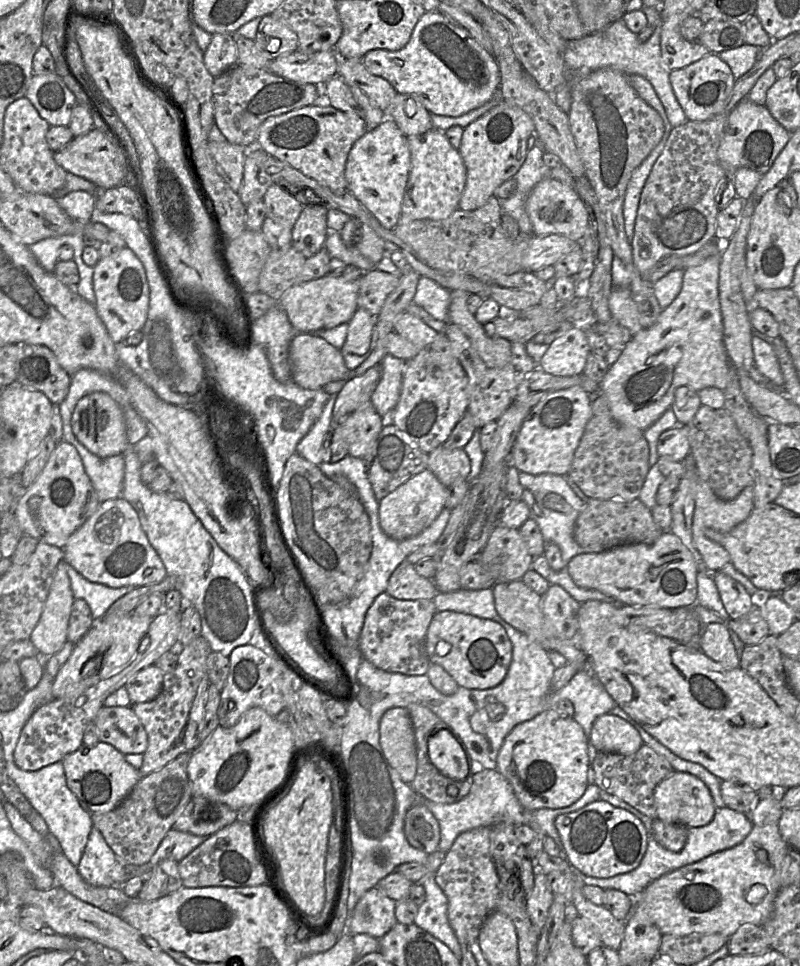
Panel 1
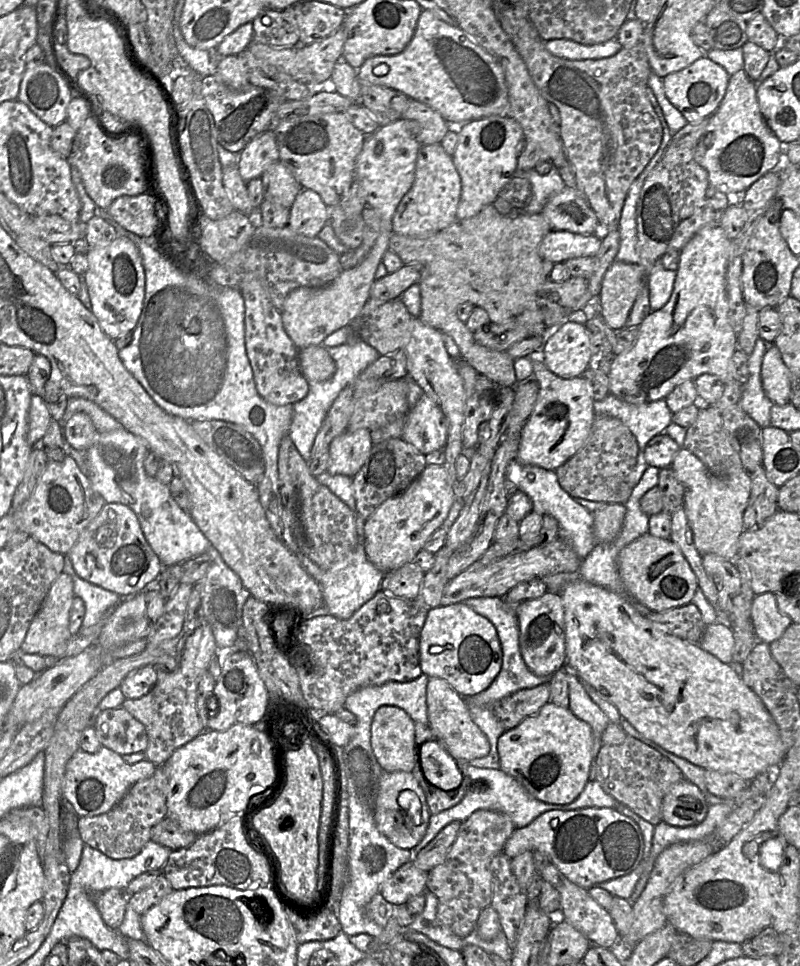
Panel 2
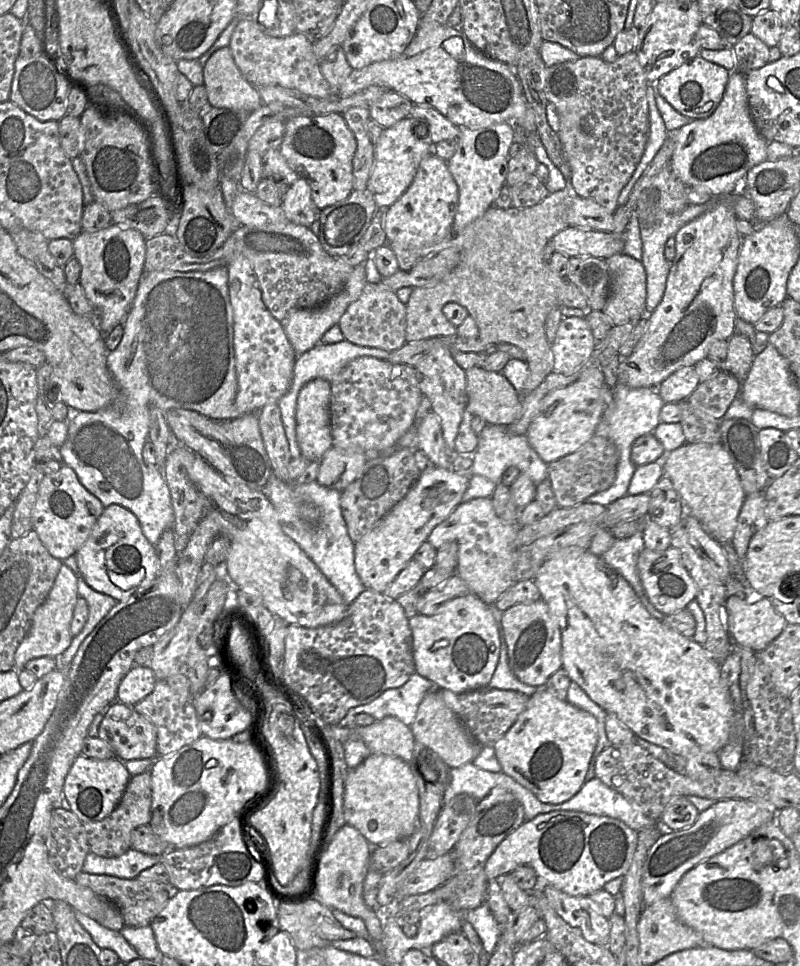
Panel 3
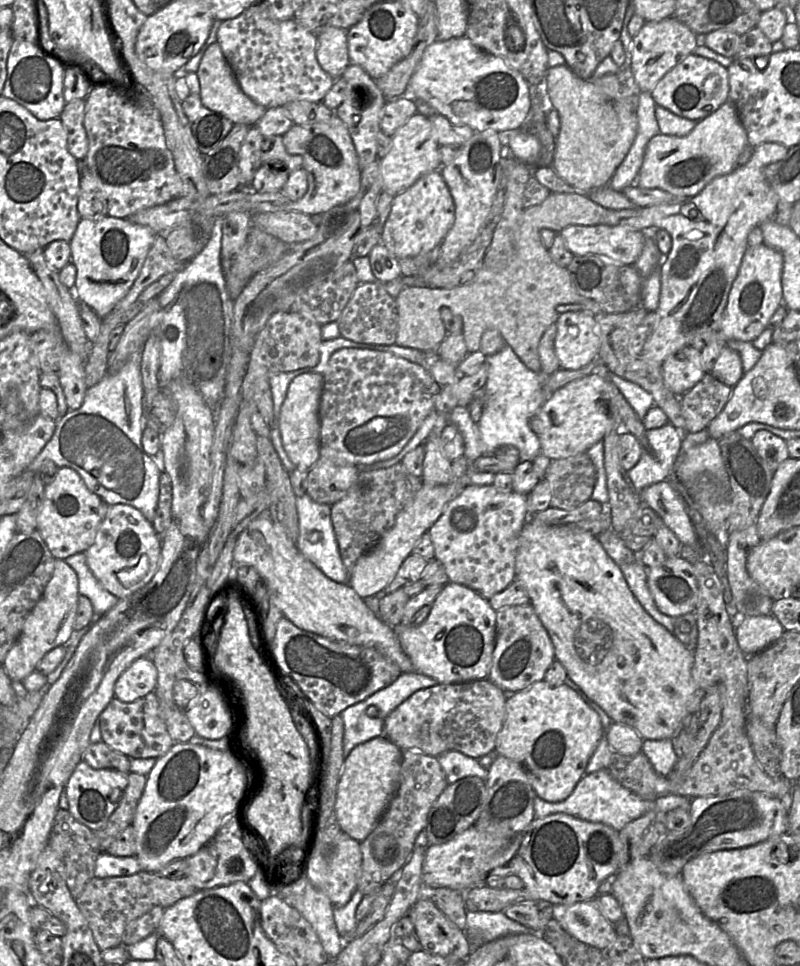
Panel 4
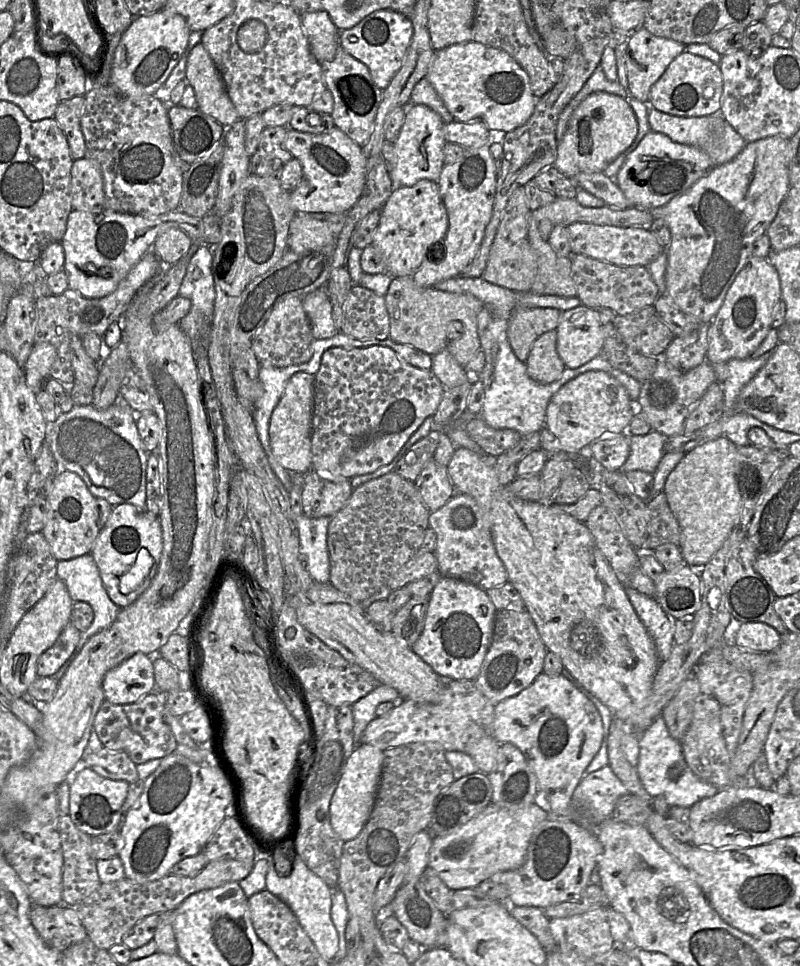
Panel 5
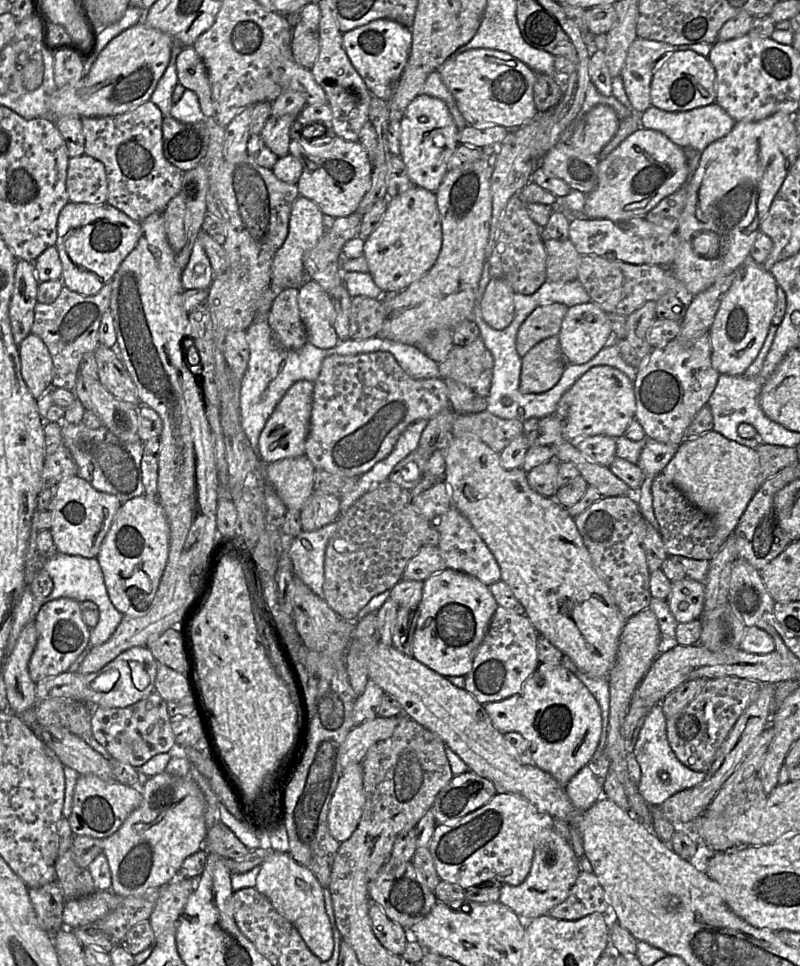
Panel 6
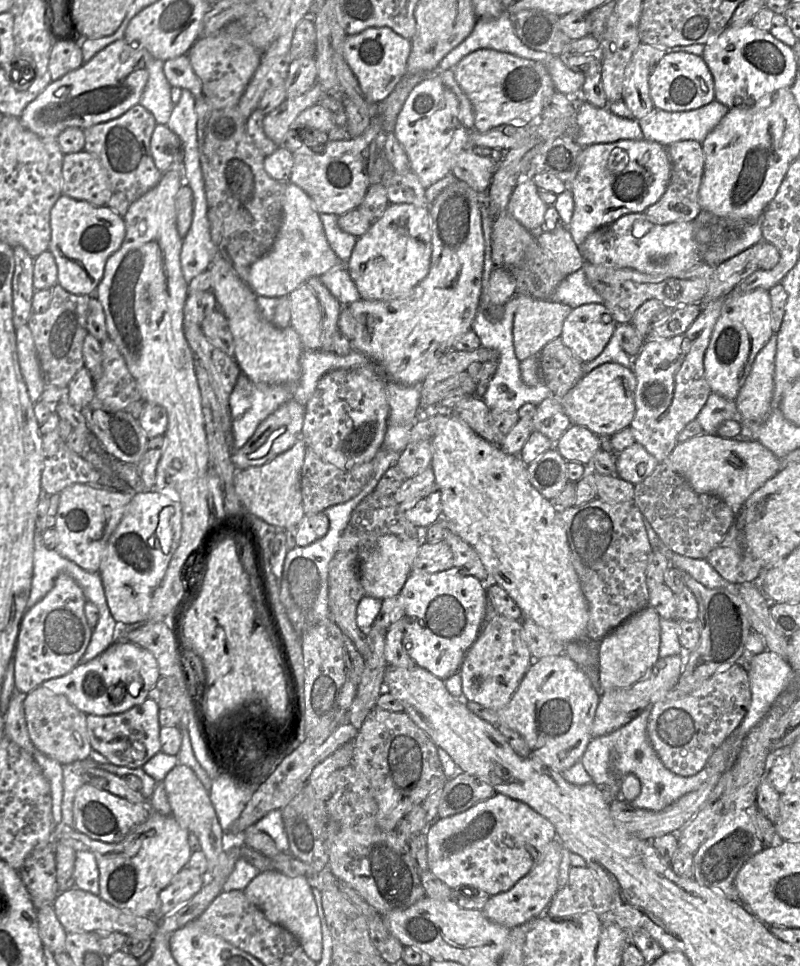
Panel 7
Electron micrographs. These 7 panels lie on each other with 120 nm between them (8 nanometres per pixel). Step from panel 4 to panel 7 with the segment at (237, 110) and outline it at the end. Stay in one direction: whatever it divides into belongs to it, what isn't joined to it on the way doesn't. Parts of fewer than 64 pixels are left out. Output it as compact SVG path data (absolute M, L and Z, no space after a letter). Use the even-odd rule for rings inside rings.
M187 54L164 61L163 72L172 87L187 89L195 99L203 99L201 80L194 72Z

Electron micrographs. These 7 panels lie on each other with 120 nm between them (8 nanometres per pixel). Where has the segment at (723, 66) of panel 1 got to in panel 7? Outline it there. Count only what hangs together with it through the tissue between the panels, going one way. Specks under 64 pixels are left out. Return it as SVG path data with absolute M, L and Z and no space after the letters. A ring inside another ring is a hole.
M668 52L653 67L649 89L655 109L676 112L704 106L715 99L714 79L702 57L688 52Z

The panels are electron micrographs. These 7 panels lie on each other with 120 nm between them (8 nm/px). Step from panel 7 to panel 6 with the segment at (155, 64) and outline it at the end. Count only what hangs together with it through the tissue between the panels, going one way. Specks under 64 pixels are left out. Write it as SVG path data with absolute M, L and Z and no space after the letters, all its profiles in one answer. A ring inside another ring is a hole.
M173 43L169 64L149 99L160 109L163 117L170 116L172 92L178 83L176 59L184 48L180 43Z

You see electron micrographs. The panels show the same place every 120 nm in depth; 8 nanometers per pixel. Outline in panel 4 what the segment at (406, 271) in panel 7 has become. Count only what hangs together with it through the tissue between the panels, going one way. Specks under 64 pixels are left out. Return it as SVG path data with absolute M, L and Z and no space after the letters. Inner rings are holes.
M440 170L430 172L418 179L410 188L393 198L391 211L381 233L381 243L398 260L425 255L439 247L455 221L455 205Z

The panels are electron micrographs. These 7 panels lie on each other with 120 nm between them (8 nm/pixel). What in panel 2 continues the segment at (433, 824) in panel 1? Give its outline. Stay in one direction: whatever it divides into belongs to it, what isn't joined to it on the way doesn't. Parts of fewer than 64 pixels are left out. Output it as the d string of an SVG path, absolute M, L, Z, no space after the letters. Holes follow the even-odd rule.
M384 772L375 801L374 819L378 830L395 846L414 848L425 835L431 813L426 796L412 772Z

